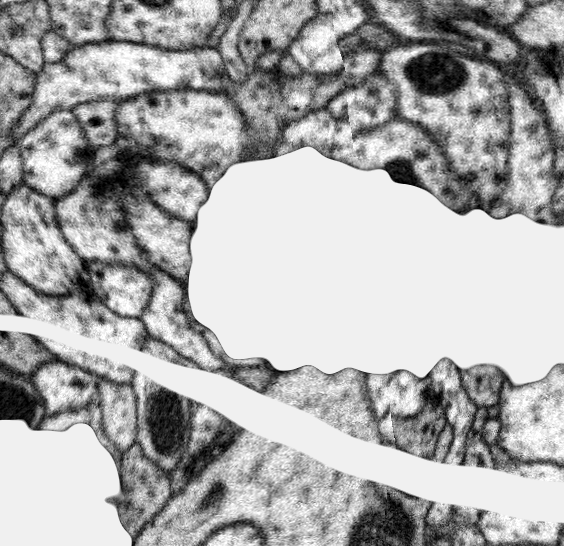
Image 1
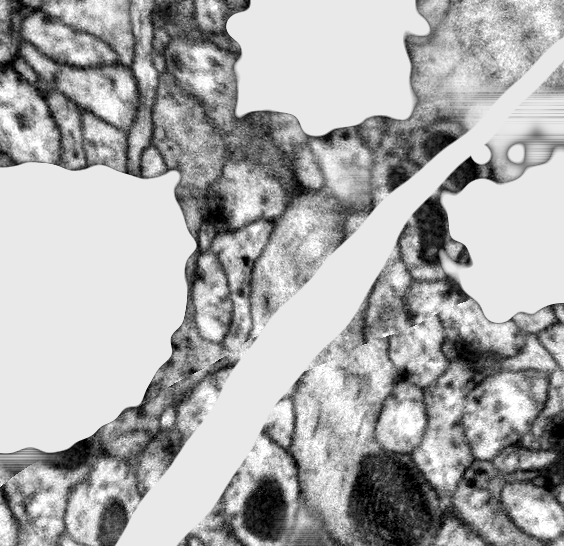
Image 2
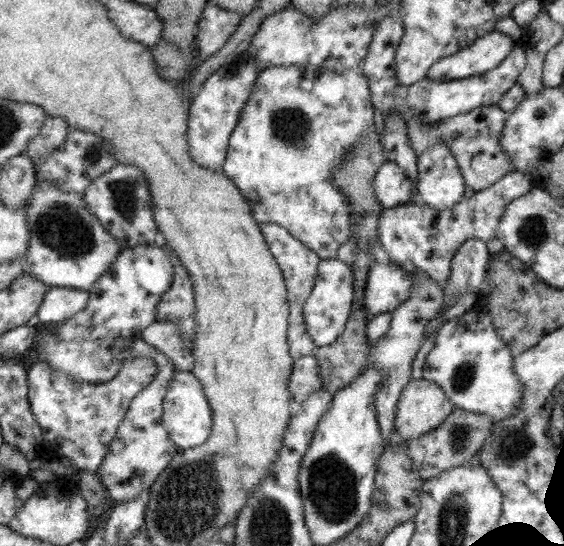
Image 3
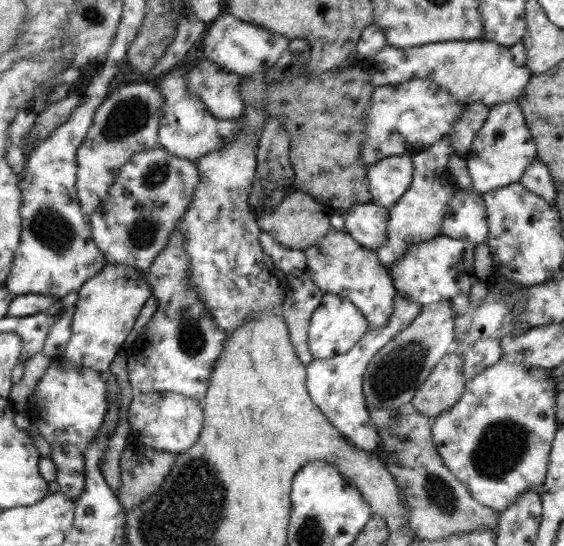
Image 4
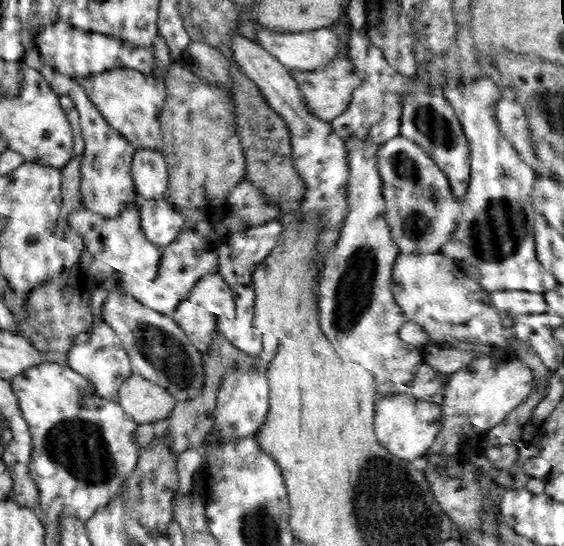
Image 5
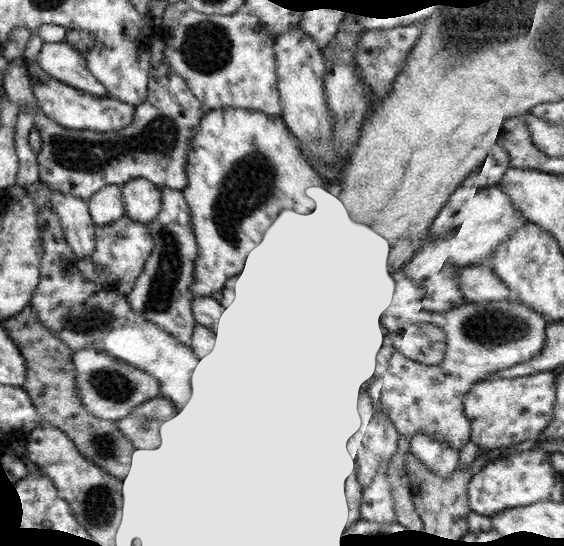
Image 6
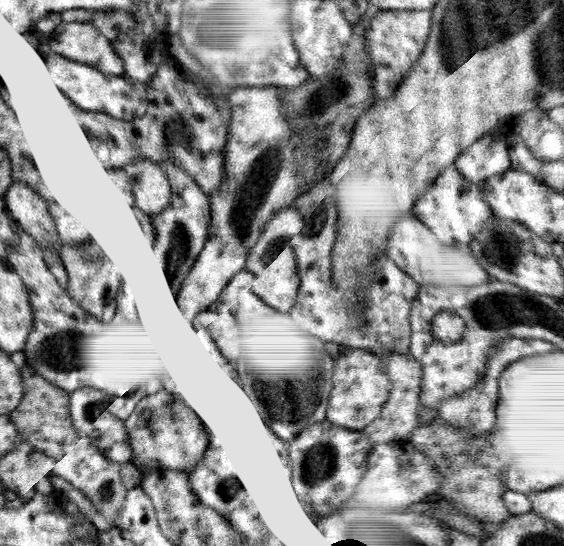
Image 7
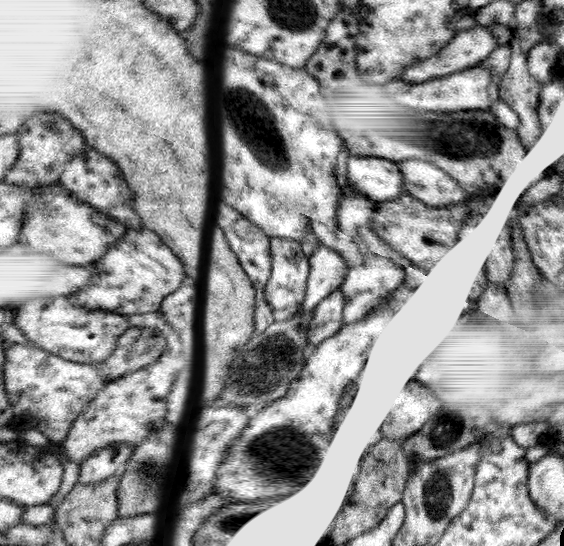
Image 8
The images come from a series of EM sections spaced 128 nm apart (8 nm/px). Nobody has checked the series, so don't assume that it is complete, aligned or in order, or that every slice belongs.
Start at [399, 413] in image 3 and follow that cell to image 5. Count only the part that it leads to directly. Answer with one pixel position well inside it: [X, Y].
[142, 401]

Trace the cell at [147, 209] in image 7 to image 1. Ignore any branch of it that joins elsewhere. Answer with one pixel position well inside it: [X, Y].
[179, 193]

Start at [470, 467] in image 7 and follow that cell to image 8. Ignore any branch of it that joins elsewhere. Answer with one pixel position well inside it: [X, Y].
[82, 519]

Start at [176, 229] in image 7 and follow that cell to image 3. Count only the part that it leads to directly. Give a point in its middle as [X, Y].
[395, 353]

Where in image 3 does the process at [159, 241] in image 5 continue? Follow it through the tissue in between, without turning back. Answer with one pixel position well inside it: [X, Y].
[425, 239]

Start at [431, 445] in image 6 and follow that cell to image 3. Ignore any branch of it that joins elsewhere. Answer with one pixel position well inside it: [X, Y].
[125, 520]

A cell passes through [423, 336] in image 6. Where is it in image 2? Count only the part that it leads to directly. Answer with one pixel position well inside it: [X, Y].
[500, 409]

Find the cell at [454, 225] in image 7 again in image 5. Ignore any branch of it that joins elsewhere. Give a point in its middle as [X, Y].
[497, 242]

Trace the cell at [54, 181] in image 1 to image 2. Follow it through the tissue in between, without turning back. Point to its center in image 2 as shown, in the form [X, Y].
[15, 118]

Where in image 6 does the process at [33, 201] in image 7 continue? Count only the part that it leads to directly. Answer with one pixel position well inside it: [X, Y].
[77, 223]

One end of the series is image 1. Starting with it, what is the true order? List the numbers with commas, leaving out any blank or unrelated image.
1, 4, 5, 2, 3, 8, 6, 7

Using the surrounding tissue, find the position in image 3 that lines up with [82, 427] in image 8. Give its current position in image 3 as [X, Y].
[108, 458]

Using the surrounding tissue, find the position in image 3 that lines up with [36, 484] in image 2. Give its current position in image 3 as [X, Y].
[530, 489]

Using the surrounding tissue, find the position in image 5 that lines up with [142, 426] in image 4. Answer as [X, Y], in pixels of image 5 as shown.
[441, 431]

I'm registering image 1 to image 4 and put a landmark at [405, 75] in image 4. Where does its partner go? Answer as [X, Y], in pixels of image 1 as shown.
[177, 81]

